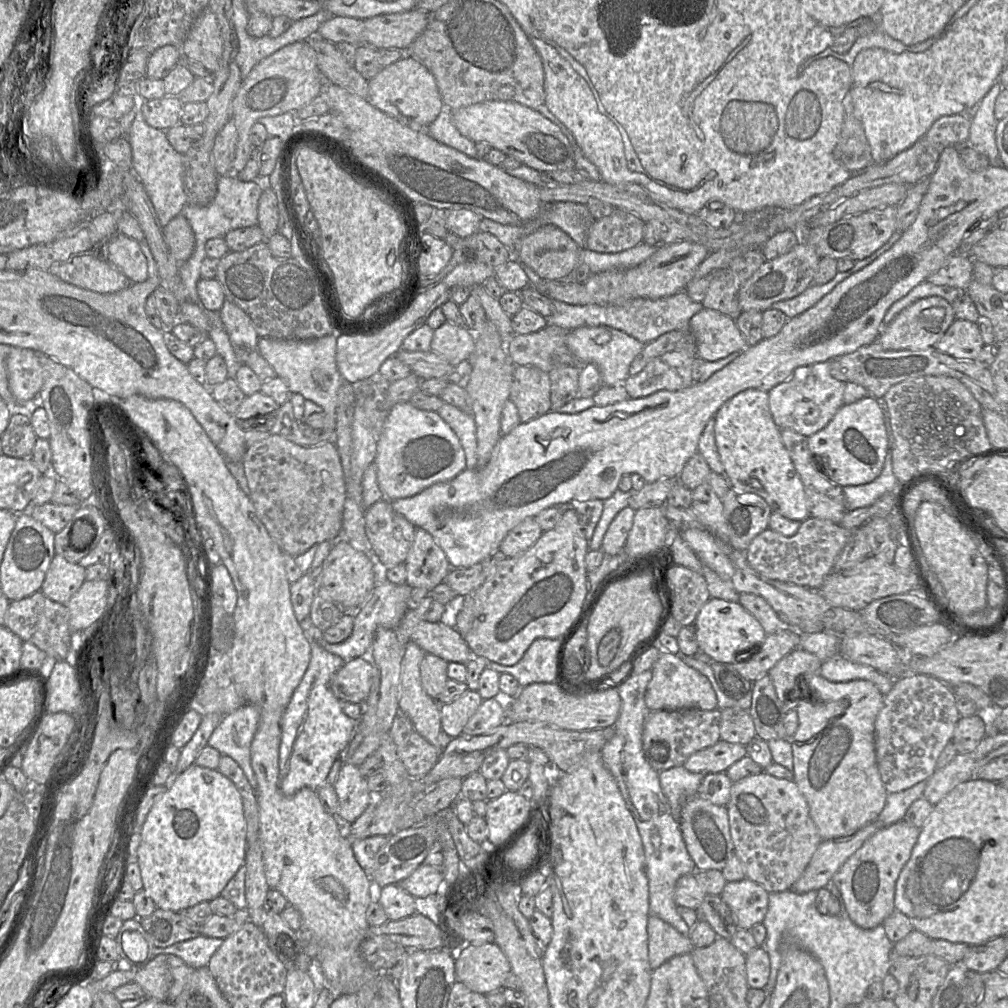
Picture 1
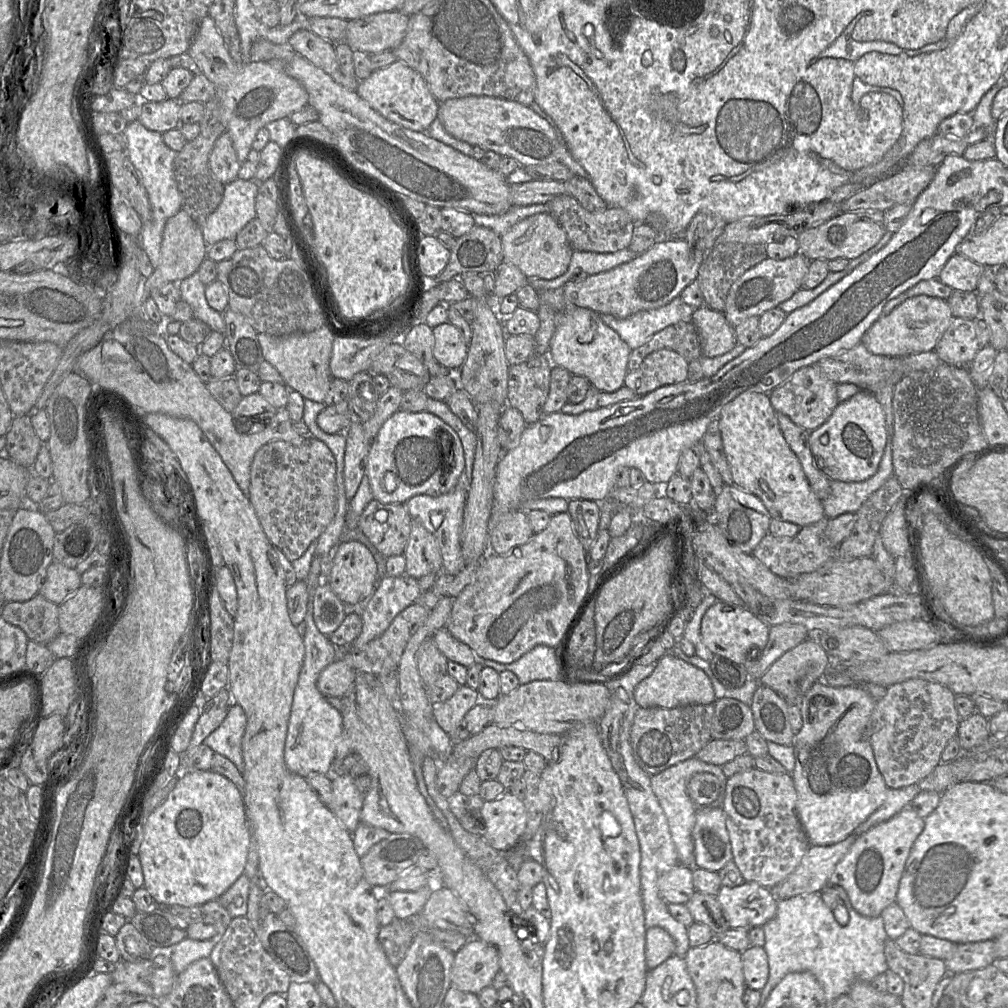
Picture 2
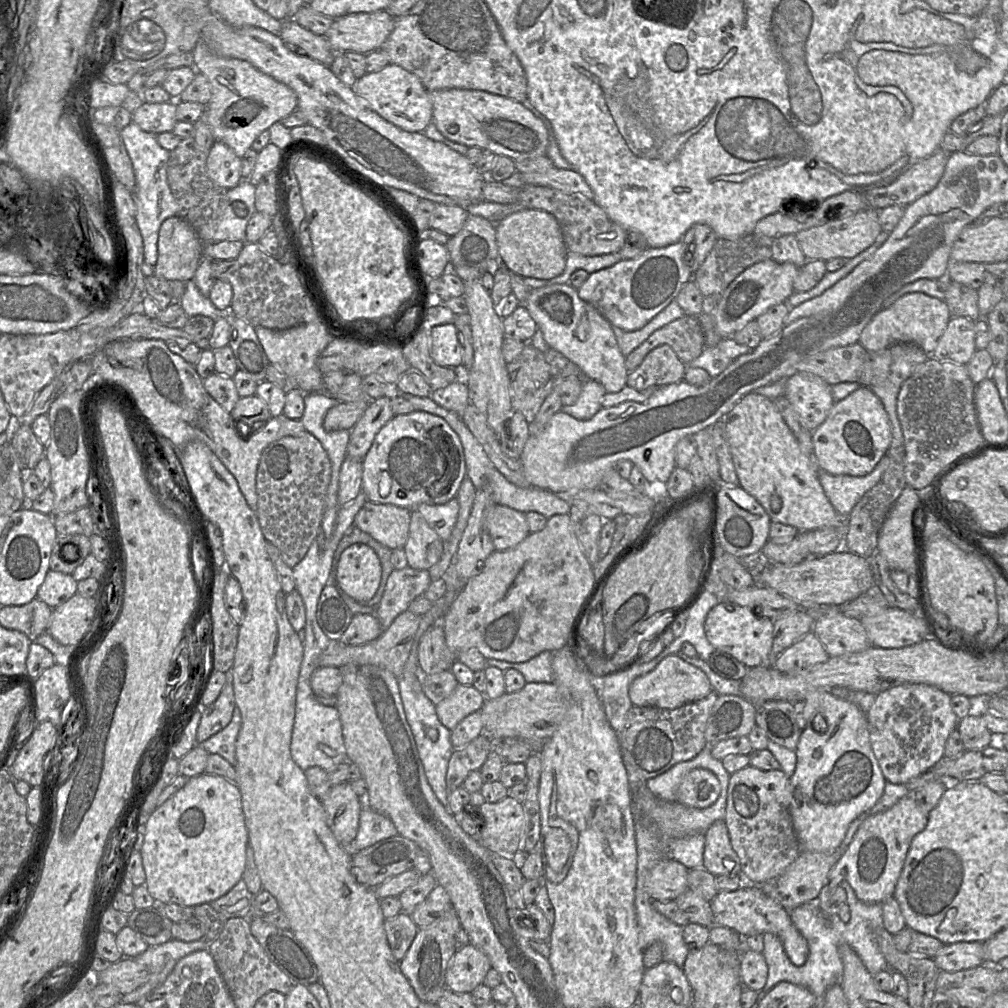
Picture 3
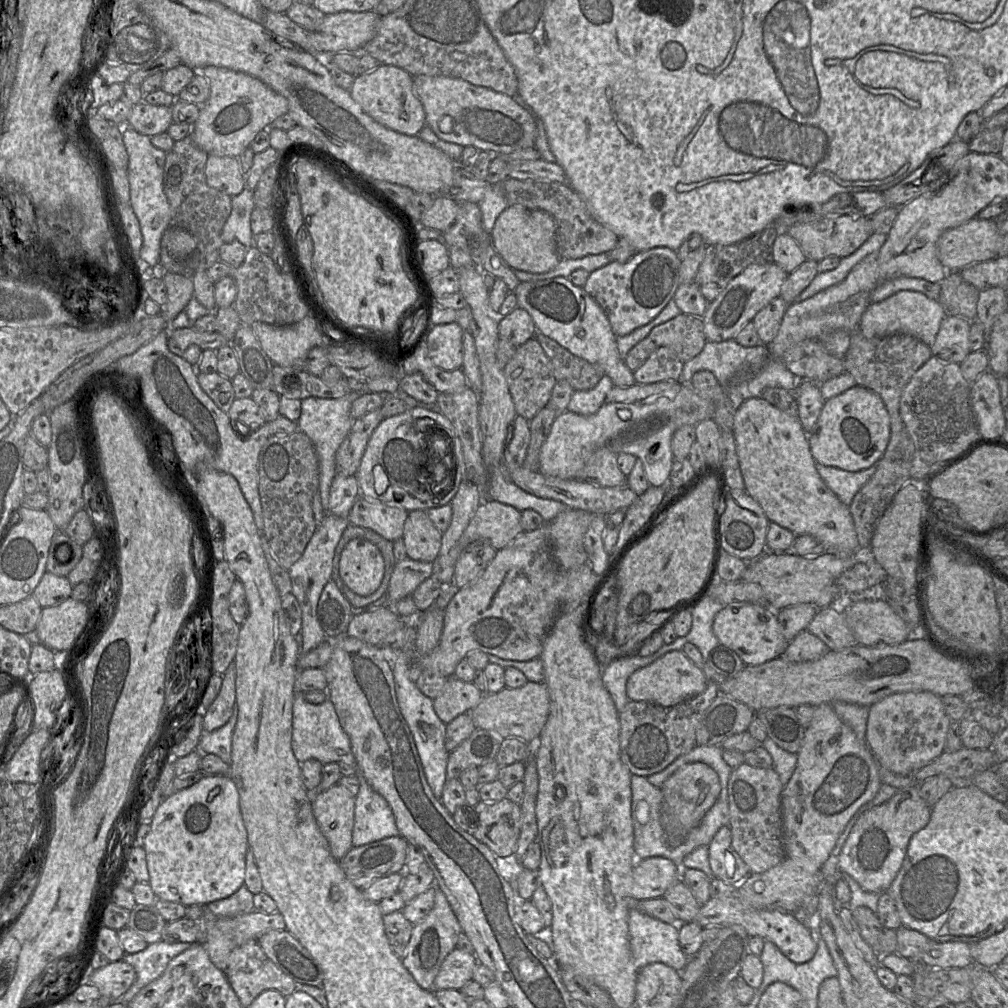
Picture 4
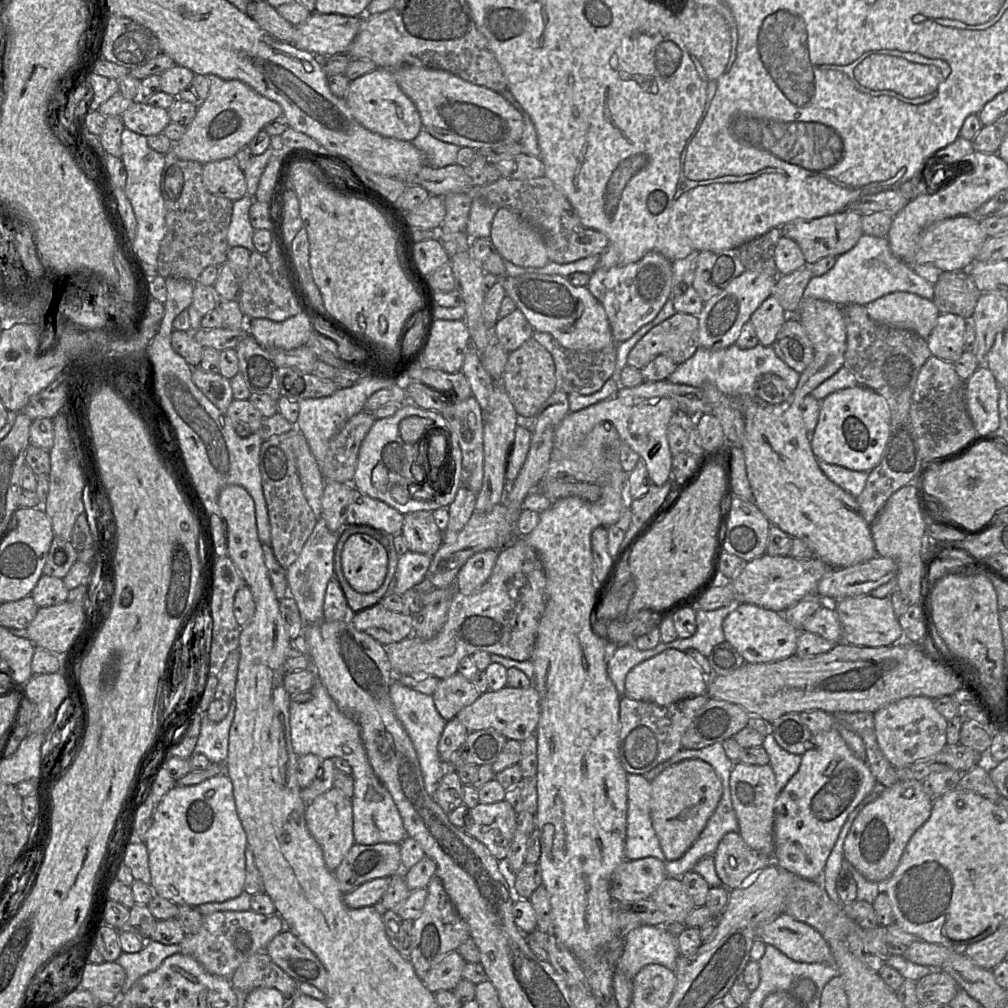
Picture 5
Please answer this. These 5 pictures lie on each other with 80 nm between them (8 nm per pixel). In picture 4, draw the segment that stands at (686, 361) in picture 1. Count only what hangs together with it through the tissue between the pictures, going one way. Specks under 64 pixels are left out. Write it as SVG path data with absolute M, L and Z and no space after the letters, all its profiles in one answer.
M669 347L655 349L646 361L635 371L636 384L652 384L662 381L678 381L683 362Z

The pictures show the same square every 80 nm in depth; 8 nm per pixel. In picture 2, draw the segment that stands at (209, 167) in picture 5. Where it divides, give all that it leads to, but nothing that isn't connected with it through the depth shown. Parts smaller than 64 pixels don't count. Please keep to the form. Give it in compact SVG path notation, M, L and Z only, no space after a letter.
M223 132L215 141L209 155L209 167L214 177L223 184L235 180L241 164L228 132Z

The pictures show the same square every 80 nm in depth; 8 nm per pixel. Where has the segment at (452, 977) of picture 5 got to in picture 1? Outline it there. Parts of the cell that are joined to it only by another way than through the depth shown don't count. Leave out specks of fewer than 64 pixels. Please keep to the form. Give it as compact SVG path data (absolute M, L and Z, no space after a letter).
M494 942L482 945L464 944L455 954L455 972L456 979L470 990L487 995L502 990L511 966Z

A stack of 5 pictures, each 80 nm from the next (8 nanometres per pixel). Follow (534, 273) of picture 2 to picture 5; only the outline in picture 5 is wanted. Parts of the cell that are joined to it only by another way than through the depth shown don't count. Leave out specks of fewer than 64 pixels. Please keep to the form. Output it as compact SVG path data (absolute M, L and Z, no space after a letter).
M500 208L494 216L491 240L500 255L521 267L543 267L550 260L540 232L509 208Z

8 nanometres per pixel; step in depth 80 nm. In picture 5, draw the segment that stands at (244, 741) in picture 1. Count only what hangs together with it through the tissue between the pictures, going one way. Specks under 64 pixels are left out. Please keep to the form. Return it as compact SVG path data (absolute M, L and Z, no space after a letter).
M235 698L231 701L229 712L220 722L203 717L194 754L205 755L211 763L225 763L228 756L229 731L236 711Z

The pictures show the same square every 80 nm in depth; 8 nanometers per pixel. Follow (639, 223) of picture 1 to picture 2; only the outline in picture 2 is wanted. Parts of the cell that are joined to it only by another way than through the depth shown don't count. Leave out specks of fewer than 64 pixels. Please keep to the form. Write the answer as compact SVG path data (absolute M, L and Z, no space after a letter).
M559 195L547 202L550 214L566 232L573 250L598 253L616 252L629 246L636 226L634 219L622 208L607 207L603 211L590 212L579 201L569 195Z

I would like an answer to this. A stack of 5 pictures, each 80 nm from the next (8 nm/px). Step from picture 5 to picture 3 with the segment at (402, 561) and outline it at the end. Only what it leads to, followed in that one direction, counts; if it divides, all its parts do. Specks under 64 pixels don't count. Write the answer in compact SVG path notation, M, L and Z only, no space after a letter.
M409 566L393 569L374 612L383 631L389 628L399 614L408 610L416 597L424 594L430 582L428 570L416 570Z

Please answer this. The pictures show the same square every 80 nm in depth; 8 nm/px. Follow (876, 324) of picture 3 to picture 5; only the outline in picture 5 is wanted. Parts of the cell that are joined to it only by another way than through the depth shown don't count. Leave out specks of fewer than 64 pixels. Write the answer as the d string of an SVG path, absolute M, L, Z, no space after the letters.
M893 292L865 305L875 322L913 331L927 339L935 326L939 311L928 299L908 292Z

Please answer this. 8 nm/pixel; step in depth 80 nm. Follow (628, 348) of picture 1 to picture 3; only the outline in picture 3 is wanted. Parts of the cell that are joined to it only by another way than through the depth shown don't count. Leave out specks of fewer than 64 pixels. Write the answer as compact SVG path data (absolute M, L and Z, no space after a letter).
M569 284L532 288L521 305L525 306L536 322L538 333L545 343L576 364L585 378L602 384L606 393L616 393L627 386L629 372L612 325L596 308L578 296L577 289Z

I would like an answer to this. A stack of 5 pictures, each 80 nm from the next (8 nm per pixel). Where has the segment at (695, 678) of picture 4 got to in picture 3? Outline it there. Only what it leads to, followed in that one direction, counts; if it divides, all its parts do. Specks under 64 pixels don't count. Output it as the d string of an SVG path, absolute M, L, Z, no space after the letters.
M668 655L655 669L636 678L630 684L629 698L634 706L675 709L684 704L701 700L712 691L711 684L702 670L685 662L677 655Z

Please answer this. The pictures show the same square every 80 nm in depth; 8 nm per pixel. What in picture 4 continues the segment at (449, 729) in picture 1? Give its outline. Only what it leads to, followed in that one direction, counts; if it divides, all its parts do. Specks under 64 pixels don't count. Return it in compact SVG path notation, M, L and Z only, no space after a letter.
M447 678L439 696L433 700L434 711L445 724L475 708L484 694L472 682Z

